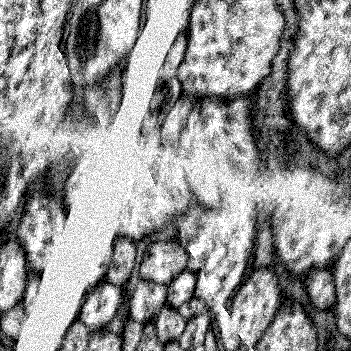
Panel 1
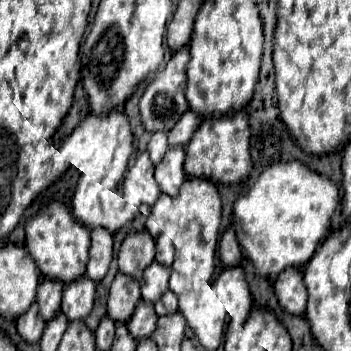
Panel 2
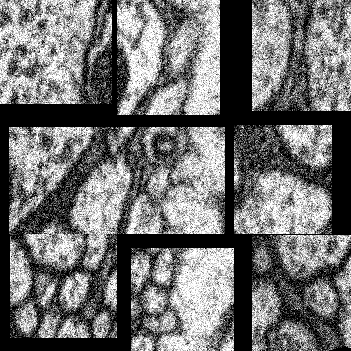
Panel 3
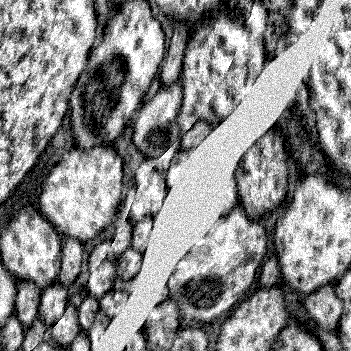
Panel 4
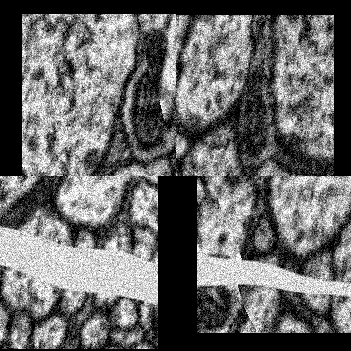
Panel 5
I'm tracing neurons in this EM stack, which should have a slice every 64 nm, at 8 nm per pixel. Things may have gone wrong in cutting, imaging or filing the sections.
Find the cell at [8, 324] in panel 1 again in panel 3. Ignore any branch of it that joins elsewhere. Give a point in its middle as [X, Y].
[26, 317]

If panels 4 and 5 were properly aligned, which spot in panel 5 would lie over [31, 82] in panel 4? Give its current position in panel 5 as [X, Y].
[79, 86]

